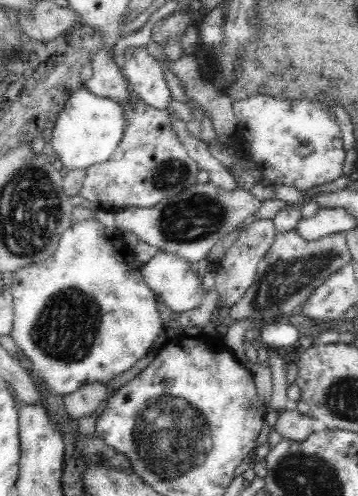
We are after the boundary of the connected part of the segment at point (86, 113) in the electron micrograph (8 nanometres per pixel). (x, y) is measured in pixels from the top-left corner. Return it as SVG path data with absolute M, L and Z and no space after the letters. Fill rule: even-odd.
M81 85L79 89L69 93L63 109L55 117L53 131L49 135L49 142L55 153L52 161L59 160L67 171L86 170L103 163L115 153L123 129L125 118L121 106L112 99L97 97Z

